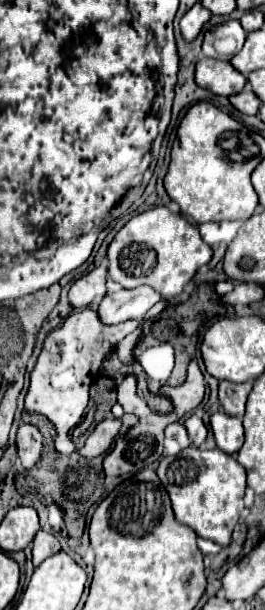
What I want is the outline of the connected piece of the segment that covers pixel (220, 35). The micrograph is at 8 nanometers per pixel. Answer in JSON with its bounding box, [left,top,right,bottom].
[202,20,246,61]

